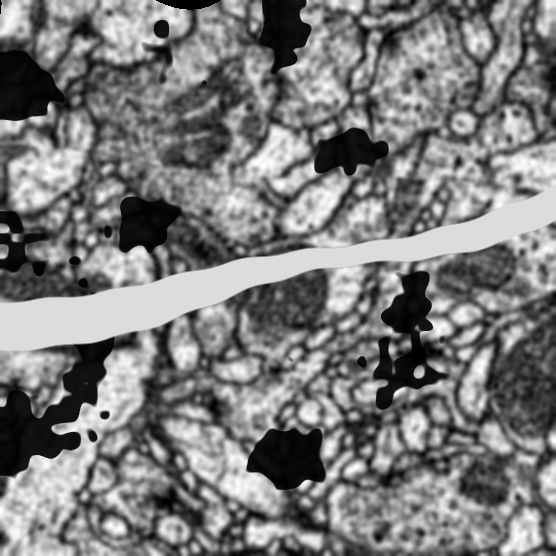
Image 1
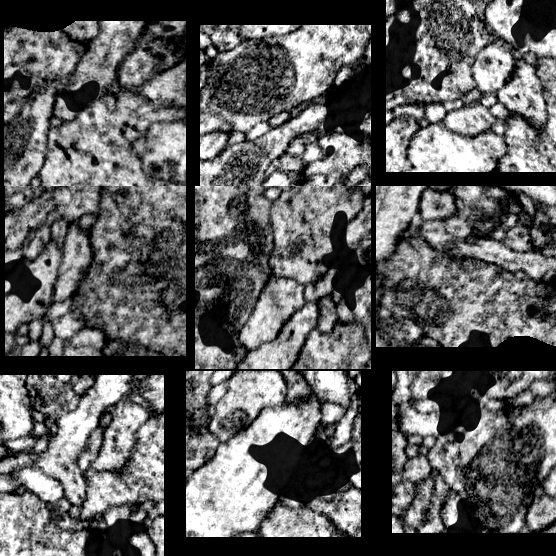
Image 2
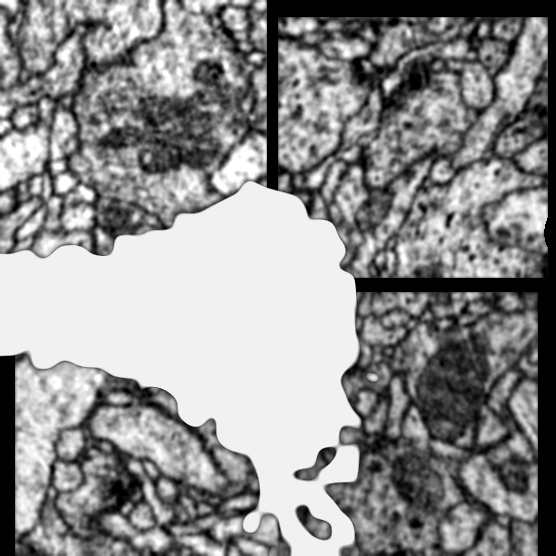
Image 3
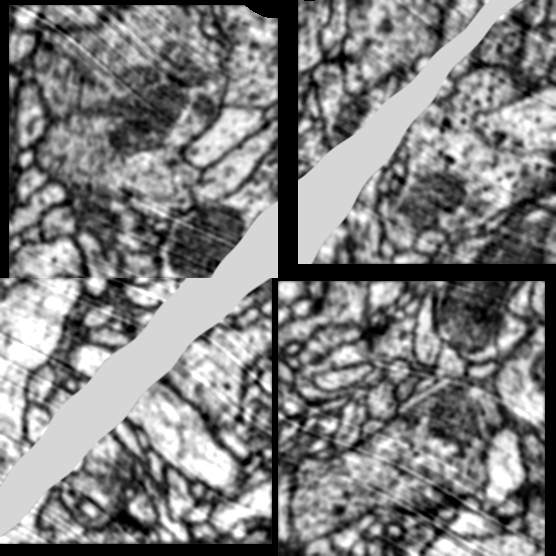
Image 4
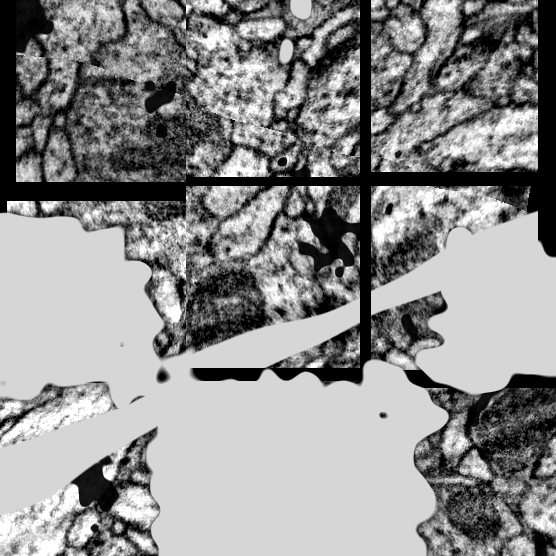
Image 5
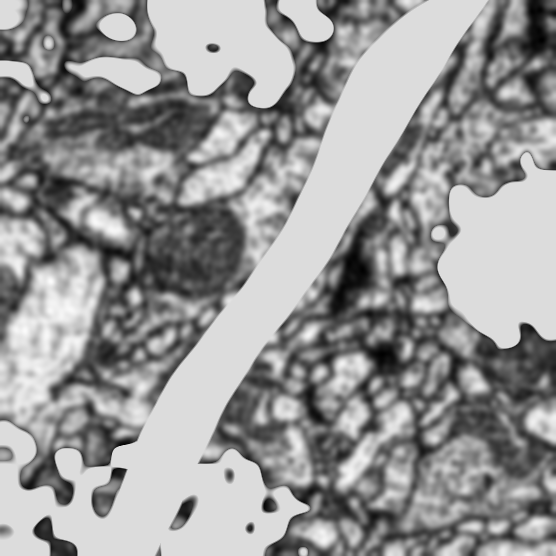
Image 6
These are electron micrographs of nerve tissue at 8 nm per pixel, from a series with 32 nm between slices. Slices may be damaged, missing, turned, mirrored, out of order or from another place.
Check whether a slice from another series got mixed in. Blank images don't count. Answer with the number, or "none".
none

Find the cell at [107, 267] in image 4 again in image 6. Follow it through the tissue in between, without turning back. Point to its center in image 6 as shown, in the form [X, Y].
[57, 235]

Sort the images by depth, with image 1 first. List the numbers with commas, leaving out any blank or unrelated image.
1, 4, 5, 3, 2, 6

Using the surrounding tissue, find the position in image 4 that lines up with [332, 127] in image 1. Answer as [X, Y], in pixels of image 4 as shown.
[305, 82]

